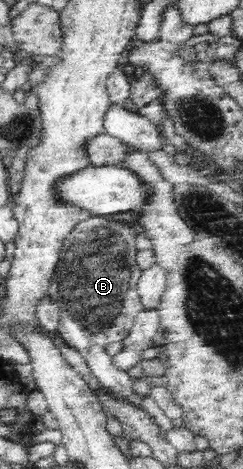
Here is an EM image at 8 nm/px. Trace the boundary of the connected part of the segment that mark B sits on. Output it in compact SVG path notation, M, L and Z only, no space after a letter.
M89 213L63 242L59 263L47 294L59 307L59 336L79 351L94 375L112 392L126 397L128 403L142 408L142 398L132 391L132 378L120 371L106 353L106 345L122 342L131 333L135 318L142 310L138 281L143 269L136 261L136 225L126 219Z

